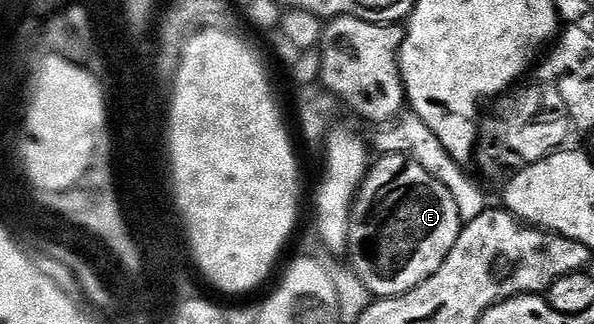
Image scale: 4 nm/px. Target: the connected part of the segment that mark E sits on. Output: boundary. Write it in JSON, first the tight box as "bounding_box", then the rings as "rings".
{"bounding_box":[346,154,463,299],"rings":[[[379,154],[371,162],[366,178],[350,205],[350,228],[346,242],[349,266],[362,279],[371,296],[391,299],[394,295],[403,295],[428,281],[428,277],[444,265],[444,257],[452,253],[452,245],[456,245],[463,226],[460,209],[452,193],[448,193],[448,189],[444,189],[442,182],[428,173],[424,165],[416,162],[411,155]]]}

